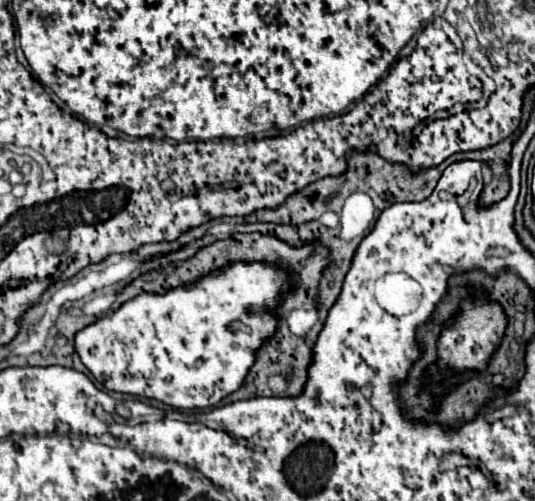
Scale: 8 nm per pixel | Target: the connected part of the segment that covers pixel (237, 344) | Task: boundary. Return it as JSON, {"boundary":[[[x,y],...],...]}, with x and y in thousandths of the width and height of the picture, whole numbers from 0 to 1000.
{"boundary":[[[441,523],[441,527],[426,531],[426,535],[415,535],[415,539],[400,543],[400,547],[381,551],[378,559],[370,559],[363,567],[325,575],[325,579],[310,583],[307,591],[295,591],[295,587],[262,587],[250,599],[239,599],[217,623],[187,635],[183,643],[176,643],[176,647],[161,651],[157,659],[150,659],[142,667],[142,699],[146,699],[146,711],[157,723],[157,731],[202,778],[228,782],[228,786],[250,786],[250,790],[288,794],[288,798],[299,798],[299,802],[307,802],[314,810],[344,814],[344,818],[393,814],[393,810],[404,810],[415,794],[422,794],[426,786],[434,786],[437,778],[445,778],[452,770],[456,750],[464,747],[467,731],[475,727],[475,699],[482,699],[482,691],[490,691],[490,675],[497,675],[497,667],[512,667],[512,659],[516,659],[516,635],[508,631],[508,615],[520,607],[520,591],[531,579],[538,579],[538,543],[531,535],[505,531],[505,527],[482,527],[482,523],[471,523],[471,527]]]}

